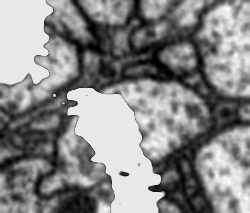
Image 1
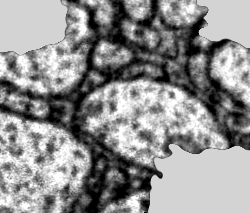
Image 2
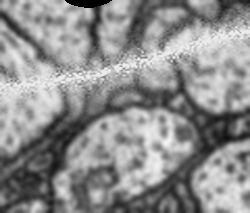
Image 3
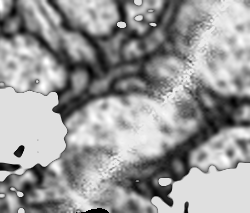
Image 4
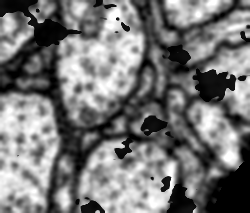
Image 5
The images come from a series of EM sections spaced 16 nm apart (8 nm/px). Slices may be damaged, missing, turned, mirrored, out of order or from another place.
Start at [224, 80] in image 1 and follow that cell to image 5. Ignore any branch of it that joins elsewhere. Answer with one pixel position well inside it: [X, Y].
[126, 186]

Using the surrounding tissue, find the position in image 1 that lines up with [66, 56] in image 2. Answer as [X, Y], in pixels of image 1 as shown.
[222, 58]

